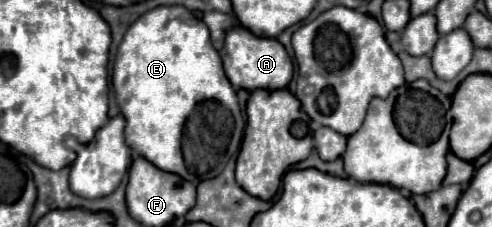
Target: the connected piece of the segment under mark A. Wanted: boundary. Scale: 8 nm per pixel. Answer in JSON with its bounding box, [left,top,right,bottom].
[220,26,294,90]

